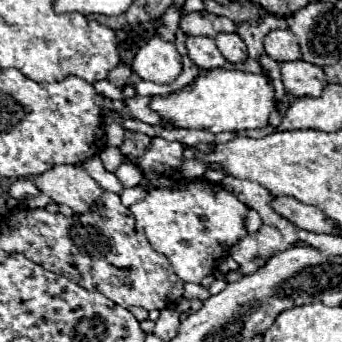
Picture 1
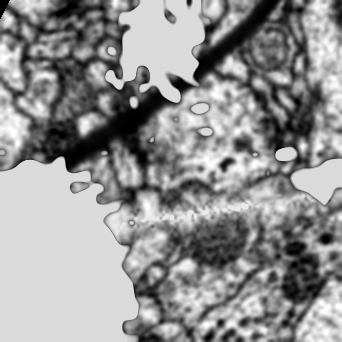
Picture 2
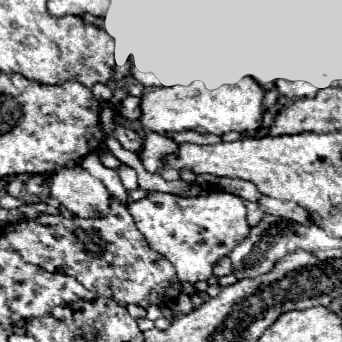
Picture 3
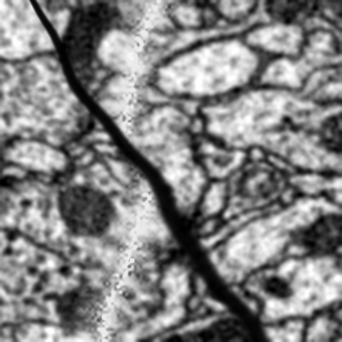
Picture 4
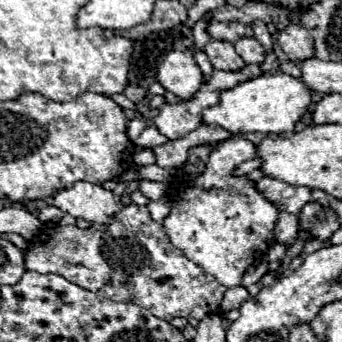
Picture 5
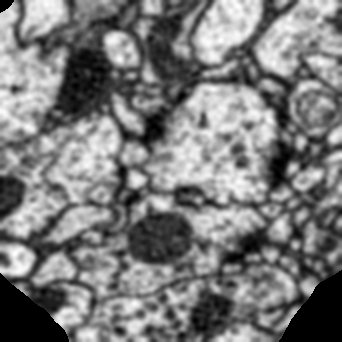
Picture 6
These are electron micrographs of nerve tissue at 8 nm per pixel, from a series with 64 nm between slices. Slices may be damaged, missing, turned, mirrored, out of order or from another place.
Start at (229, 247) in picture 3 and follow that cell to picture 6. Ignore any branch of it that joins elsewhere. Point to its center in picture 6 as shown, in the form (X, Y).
(222, 139)

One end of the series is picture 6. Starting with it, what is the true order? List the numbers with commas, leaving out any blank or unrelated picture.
6, 2, 4, 5, 1, 3

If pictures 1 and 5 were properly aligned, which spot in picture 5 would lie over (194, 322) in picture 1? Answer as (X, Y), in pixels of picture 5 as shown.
(235, 328)

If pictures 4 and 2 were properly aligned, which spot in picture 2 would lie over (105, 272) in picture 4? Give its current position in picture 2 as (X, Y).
(283, 248)

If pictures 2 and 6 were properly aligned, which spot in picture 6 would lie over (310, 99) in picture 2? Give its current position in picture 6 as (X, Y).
(327, 162)

